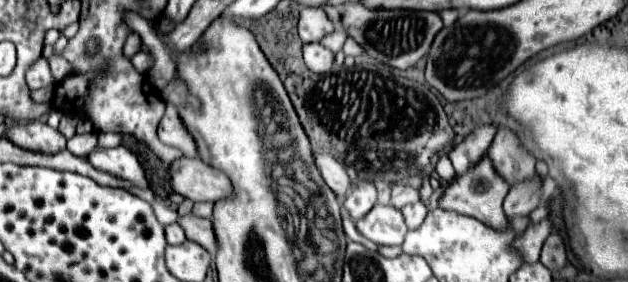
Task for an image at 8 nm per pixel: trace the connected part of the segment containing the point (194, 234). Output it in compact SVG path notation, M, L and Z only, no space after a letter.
M188 213L184 217L178 217L178 225L184 229L184 233L190 241L200 243L212 255L216 253L216 237L214 237L210 219L202 219L202 217L196 217L196 215Z

